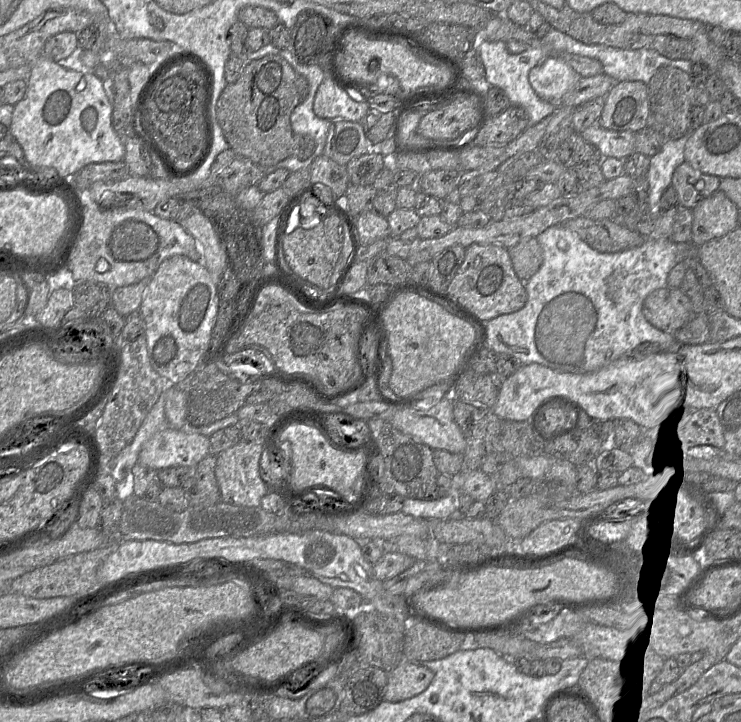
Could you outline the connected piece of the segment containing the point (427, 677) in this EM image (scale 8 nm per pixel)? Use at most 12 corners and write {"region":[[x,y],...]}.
{"region":[[404,659],[388,673],[383,700],[422,693],[434,673]]}

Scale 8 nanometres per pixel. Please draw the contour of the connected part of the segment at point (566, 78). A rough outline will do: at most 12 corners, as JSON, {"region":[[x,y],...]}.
{"region":[[557,56],[528,74],[534,92],[549,103],[576,85],[573,68]]}

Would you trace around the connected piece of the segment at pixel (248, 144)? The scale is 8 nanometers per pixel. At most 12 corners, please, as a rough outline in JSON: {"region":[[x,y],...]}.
{"region":[[280,55],[247,61],[217,102],[236,157],[306,159],[292,131],[309,84]]}

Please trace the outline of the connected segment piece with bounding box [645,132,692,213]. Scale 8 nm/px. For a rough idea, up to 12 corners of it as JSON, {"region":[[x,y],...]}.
{"region":[[692,132],[667,139],[650,158],[649,213],[659,213],[659,200],[677,166],[685,161]]}

